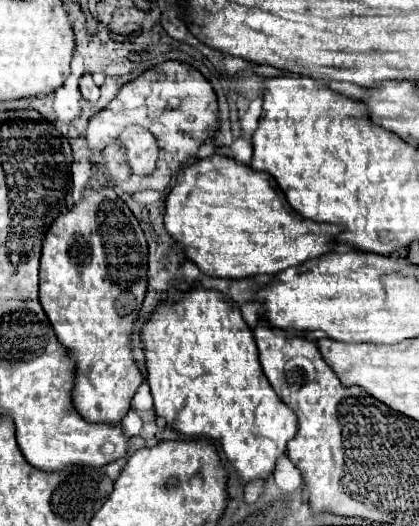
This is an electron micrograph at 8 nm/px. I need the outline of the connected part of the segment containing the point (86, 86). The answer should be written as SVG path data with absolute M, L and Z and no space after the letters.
M82 75L80 77L80 93L88 103L96 103L100 97L100 89L92 81L92 75Z

